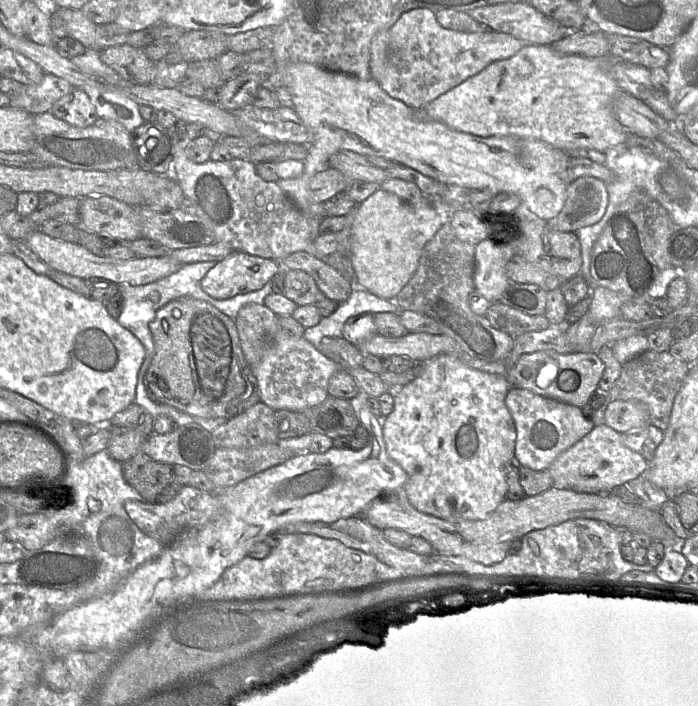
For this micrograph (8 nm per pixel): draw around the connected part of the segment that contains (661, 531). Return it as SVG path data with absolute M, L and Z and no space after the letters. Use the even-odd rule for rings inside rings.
M555 487L538 495L525 496L519 501L505 498L494 512L483 520L444 520L425 514L415 509L402 492L385 492L370 503L362 515L368 523L380 530L395 528L411 536L424 538L432 545L435 553L464 556L485 565L501 562L507 556L514 539L521 539L530 531L577 518L601 520L614 527L625 526L631 531L643 532L653 541L662 542L666 548L677 548L678 540L659 511L639 504L626 503L608 493L585 493Z

